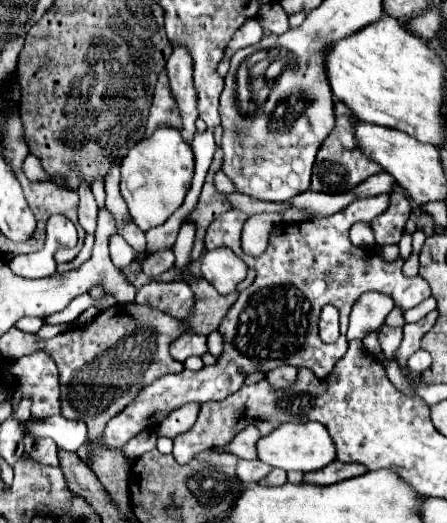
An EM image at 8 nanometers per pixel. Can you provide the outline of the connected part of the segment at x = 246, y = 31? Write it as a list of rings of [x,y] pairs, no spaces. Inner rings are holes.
[[[255,20],[255,22],[247,22],[245,26],[241,26],[241,28],[235,32],[225,50],[225,57],[232,57],[233,54],[243,48],[243,46],[249,46],[249,44],[259,42],[261,36],[263,36],[261,24],[259,24],[257,20]]]

